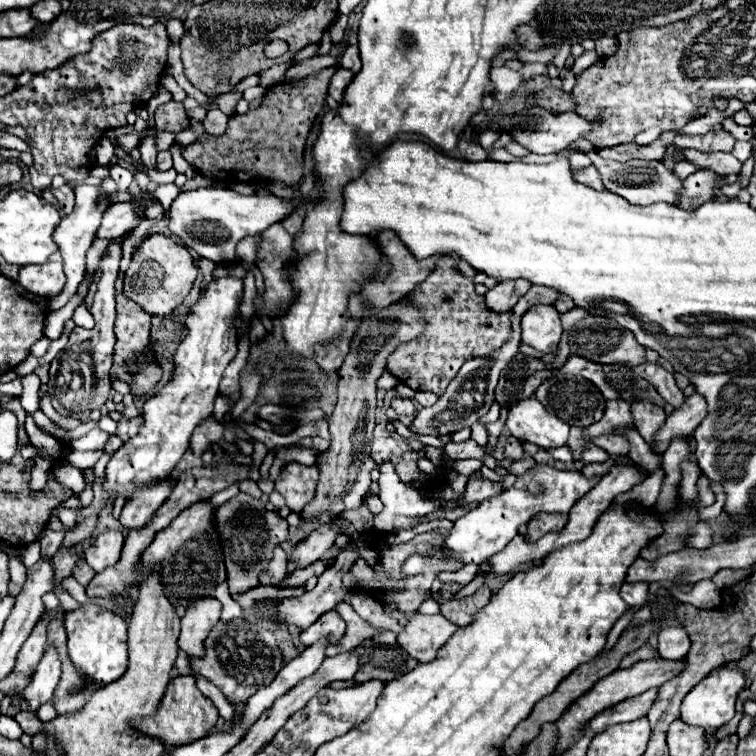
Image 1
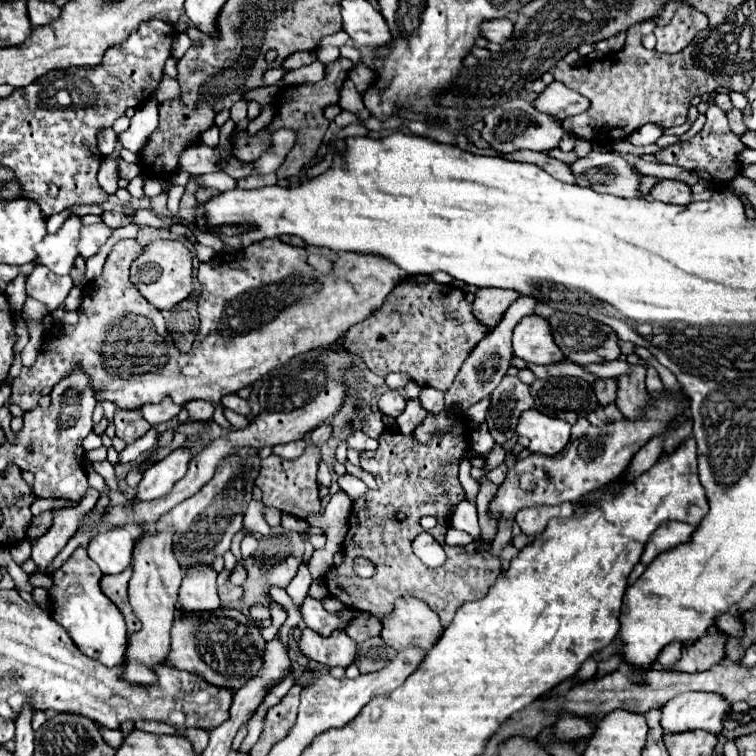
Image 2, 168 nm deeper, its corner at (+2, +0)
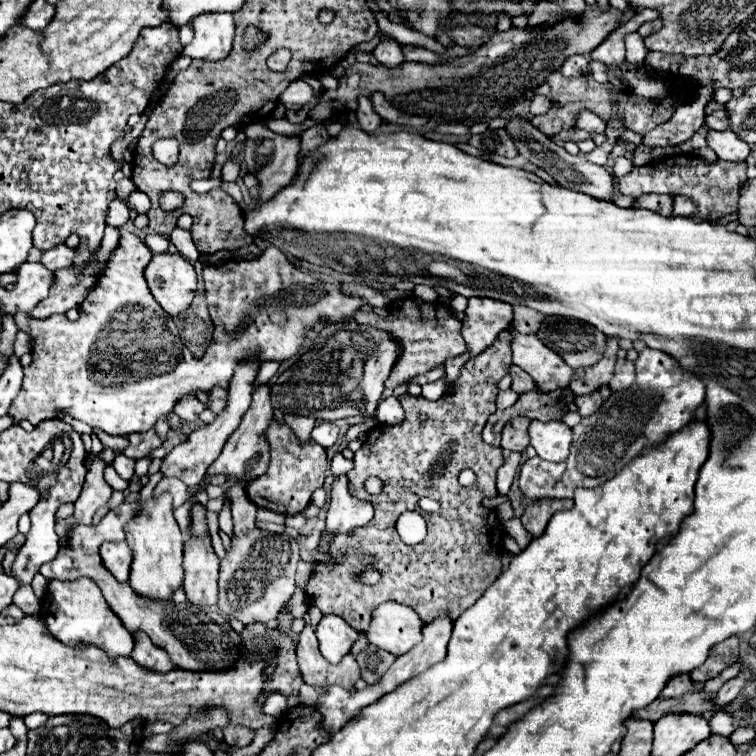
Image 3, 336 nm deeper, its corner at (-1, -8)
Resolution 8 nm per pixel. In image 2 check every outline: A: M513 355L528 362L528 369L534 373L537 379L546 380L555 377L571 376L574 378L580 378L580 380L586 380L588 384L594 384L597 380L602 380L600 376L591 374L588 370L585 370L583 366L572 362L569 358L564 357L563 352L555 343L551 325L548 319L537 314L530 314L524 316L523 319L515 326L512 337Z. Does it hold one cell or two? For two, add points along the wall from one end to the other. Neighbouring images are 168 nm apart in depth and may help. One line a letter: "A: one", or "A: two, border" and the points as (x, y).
A: two, border (564, 358), (544, 364), (528, 363)

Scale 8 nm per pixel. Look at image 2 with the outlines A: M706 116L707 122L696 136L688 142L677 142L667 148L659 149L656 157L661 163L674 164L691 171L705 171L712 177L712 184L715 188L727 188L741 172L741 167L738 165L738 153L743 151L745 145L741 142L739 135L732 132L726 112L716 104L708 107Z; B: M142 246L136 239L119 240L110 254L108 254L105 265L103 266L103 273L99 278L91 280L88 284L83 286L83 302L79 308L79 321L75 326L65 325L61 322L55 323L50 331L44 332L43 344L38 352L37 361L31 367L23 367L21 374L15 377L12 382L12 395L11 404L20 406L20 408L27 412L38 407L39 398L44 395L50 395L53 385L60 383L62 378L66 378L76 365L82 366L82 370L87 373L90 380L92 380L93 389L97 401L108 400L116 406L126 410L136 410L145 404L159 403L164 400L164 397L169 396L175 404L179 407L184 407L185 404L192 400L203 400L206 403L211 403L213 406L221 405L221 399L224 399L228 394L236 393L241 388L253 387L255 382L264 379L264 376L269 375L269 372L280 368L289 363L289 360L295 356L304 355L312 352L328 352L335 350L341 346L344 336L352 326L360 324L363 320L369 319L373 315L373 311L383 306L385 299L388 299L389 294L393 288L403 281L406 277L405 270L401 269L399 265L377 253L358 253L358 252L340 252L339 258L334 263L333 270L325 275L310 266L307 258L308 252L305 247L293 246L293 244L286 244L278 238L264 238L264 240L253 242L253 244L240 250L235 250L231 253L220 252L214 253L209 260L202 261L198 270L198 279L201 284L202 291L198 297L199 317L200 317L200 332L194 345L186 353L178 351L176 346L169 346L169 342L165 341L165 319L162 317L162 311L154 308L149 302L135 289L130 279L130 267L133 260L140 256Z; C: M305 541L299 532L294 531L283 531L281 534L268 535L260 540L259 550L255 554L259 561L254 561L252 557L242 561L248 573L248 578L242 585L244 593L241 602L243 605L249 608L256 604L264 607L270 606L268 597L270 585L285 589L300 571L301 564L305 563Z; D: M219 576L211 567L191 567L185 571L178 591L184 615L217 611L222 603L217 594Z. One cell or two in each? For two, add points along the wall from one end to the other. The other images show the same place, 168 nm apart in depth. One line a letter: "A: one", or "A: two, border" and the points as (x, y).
A: one
B: one
C: one
D: one

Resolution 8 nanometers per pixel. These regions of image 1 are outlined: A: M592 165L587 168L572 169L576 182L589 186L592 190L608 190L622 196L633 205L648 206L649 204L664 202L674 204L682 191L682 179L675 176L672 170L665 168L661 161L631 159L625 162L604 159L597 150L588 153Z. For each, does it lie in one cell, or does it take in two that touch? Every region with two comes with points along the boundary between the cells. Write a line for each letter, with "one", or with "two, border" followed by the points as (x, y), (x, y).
A: two, border (591, 165), (599, 173), (602, 185), (606, 189)

